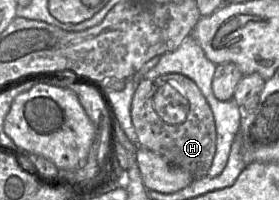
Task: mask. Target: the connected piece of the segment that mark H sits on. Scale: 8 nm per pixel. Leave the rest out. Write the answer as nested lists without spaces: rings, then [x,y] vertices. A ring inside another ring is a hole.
[[[179,73],[160,75],[152,80],[141,79],[132,98],[131,119],[138,137],[137,144],[159,154],[169,164],[188,171],[194,179],[206,177],[216,152],[215,120],[207,100],[193,80]],[[165,83],[175,84],[187,97],[189,113],[180,124],[165,123],[154,110],[154,94]]]

